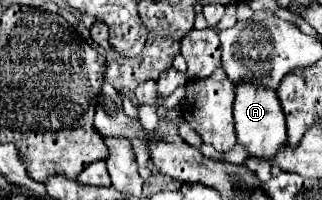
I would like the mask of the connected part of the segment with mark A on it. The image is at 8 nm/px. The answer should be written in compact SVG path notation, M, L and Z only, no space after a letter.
M240 82L236 86L234 124L236 124L238 144L242 144L248 150L248 158L272 160L276 156L276 152L286 144L284 112L282 112L282 106L280 106L278 96L276 96L274 90Z

